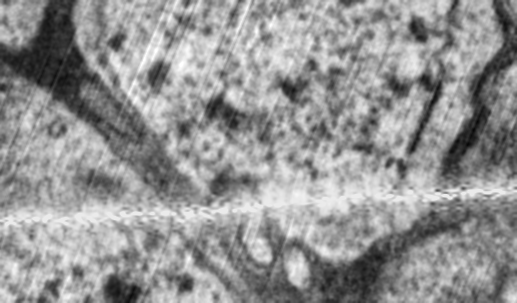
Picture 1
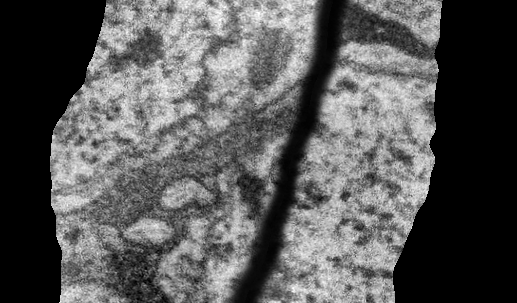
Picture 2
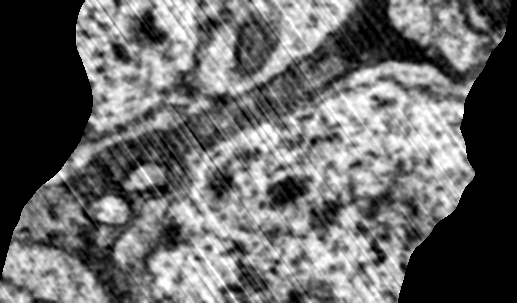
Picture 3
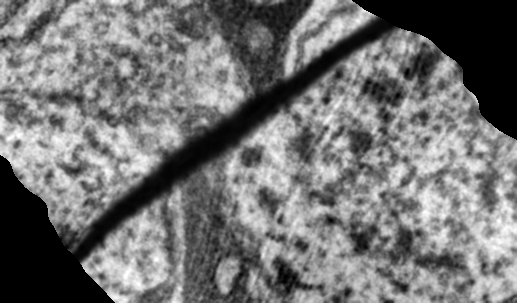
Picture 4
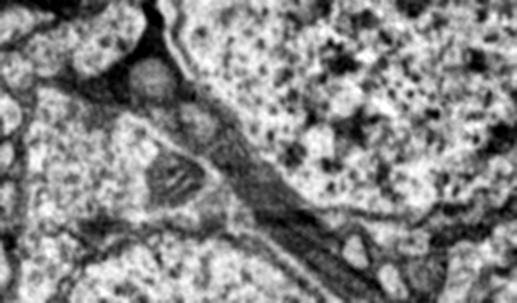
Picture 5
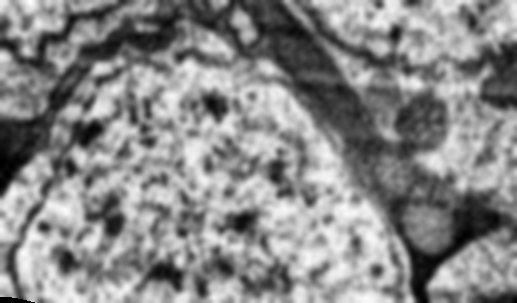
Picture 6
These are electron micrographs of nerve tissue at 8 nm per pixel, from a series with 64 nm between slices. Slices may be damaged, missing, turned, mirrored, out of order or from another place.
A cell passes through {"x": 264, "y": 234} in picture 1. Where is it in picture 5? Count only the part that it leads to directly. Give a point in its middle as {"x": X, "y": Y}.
{"x": 354, "y": 252}

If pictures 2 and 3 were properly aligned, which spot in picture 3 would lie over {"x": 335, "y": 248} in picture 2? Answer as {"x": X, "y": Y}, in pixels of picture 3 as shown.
{"x": 348, "y": 264}

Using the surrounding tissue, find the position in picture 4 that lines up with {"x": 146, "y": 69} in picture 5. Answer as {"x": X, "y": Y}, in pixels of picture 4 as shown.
{"x": 261, "y": 29}

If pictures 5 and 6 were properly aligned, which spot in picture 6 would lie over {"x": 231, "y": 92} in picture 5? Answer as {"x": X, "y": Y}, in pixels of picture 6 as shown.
{"x": 350, "y": 207}

